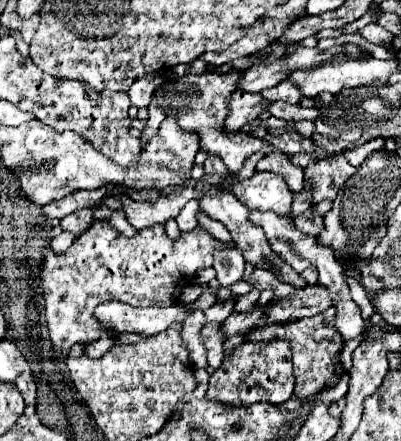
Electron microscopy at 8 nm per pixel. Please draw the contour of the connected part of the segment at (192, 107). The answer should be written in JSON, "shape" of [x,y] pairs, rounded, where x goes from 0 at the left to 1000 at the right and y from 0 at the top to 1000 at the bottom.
{"shape":[[[586,154],[566,168],[536,168],[536,163],[516,163],[501,172],[461,168],[441,181],[421,181],[401,190],[382,209],[382,222],[397,236],[397,245],[416,263],[436,263],[446,290],[461,304],[486,304],[496,313],[501,340],[511,340],[521,354],[546,354],[576,395],[591,395],[606,381],[606,372],[621,363],[621,354],[631,354],[646,336],[671,331],[666,317],[621,304],[581,304],[581,308],[556,304],[556,263],[566,263],[566,218],[586,209],[586,181],[596,181],[596,159]]]}

